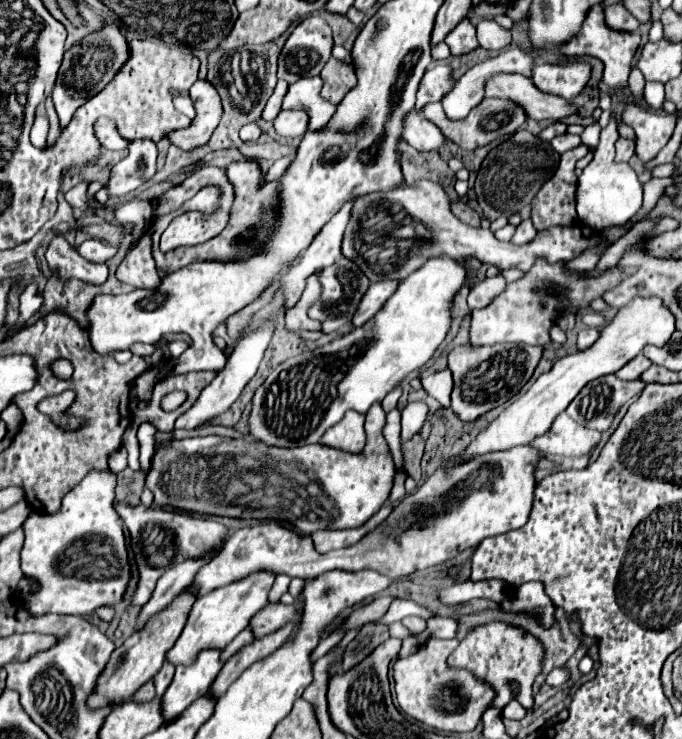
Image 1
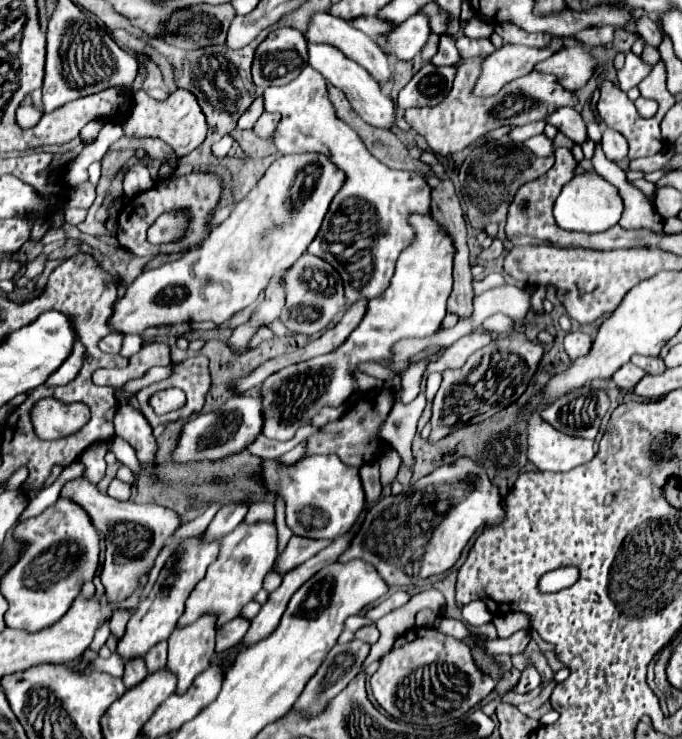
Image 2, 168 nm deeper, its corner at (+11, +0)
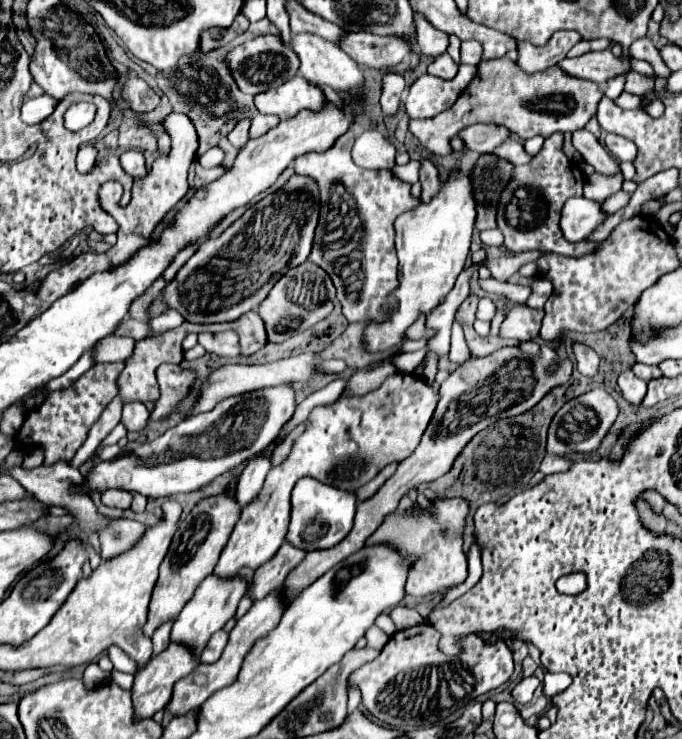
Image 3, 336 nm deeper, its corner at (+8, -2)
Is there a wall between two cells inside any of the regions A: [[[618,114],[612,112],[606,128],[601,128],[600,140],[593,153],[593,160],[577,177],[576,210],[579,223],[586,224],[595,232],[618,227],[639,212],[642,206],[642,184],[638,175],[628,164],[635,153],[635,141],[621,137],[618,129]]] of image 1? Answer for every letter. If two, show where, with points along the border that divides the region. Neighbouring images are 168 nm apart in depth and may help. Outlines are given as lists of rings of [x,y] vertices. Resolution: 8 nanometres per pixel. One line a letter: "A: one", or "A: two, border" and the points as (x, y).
A: two, border (621, 137), (614, 144), (614, 158), (617, 161), (625, 161), (627, 163)

